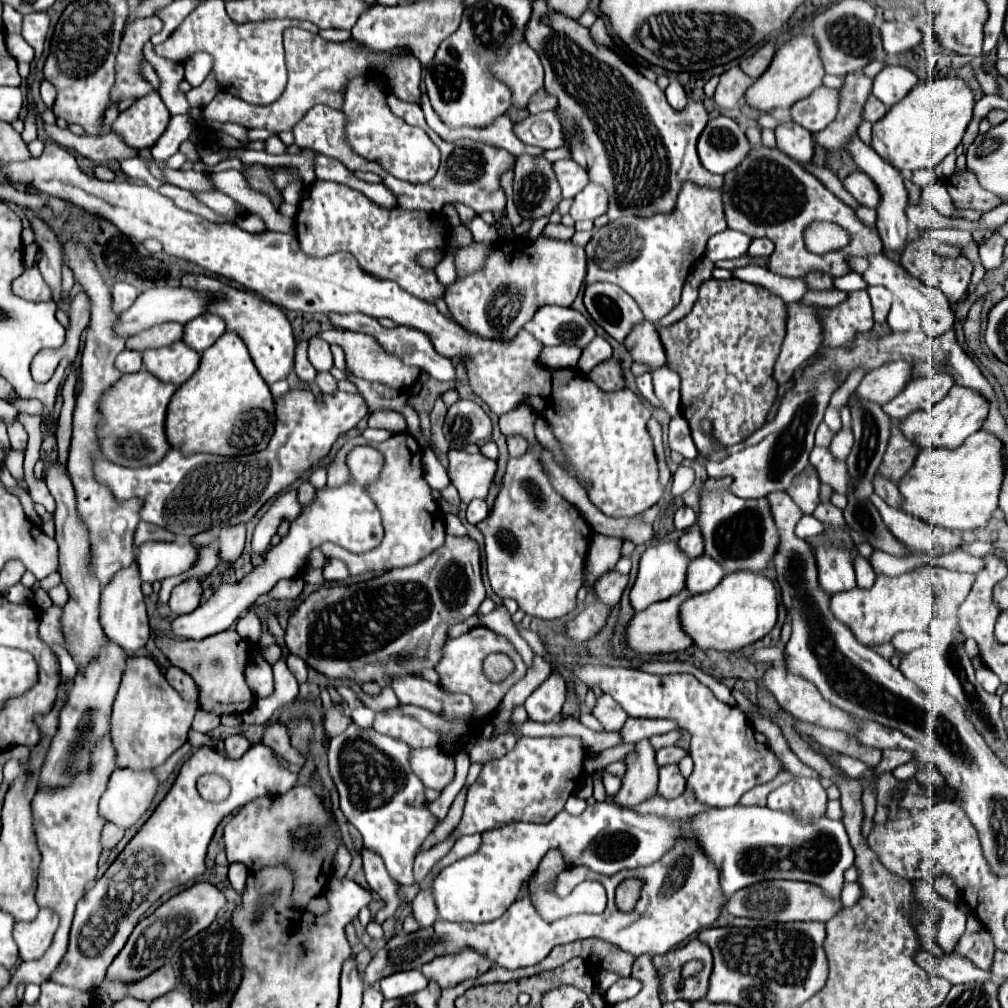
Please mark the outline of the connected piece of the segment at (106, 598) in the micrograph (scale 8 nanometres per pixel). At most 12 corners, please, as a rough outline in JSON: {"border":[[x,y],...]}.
{"border":[[139,566],[101,590],[101,626],[125,652],[151,636]]}

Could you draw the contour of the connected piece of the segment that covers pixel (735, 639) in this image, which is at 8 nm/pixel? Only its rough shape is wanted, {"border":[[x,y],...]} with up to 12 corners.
{"border":[[727,574],[681,604],[701,650],[741,650],[777,622],[777,590]]}

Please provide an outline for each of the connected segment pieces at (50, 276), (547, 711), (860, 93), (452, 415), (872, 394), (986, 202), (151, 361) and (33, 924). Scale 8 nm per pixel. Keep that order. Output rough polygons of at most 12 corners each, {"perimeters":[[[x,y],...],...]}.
{"perimeters":[[[25,210],[35,242],[41,244],[37,266],[55,304],[61,290],[61,246],[33,210]],[[559,672],[525,700],[531,720],[549,722],[565,702],[565,680]],[[847,74],[839,112],[817,134],[827,150],[843,150],[861,122],[873,78]],[[477,402],[449,406],[443,434],[449,444],[491,436],[493,422]],[[909,362],[867,372],[855,390],[879,406],[909,382]],[[969,168],[947,178],[957,210],[989,212],[1003,202]],[[185,342],[143,352],[145,370],[181,386],[201,356]],[[41,908],[17,922],[21,960],[37,960],[51,946],[59,916]]]}

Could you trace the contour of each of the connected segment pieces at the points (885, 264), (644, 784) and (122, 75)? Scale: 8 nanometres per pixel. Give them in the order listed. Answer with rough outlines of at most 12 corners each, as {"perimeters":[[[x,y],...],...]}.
{"perimeters":[[[883,254],[867,258],[863,280],[911,300],[927,336],[953,328],[955,316],[941,290],[925,286]],[[649,740],[627,754],[613,804],[631,808],[657,794]],[[153,18],[125,30],[111,102],[141,98],[155,88],[143,78],[143,46],[161,32]]]}

